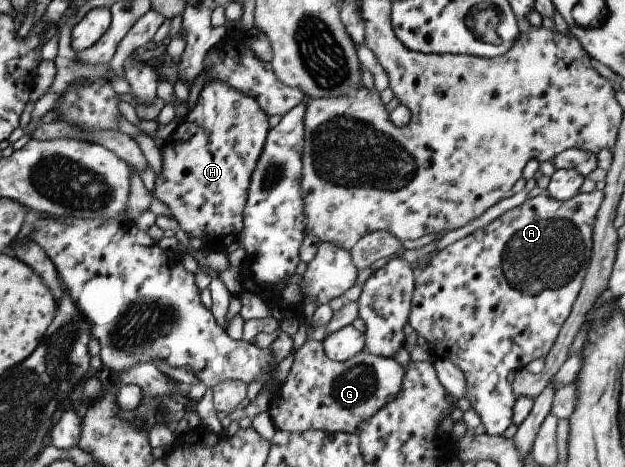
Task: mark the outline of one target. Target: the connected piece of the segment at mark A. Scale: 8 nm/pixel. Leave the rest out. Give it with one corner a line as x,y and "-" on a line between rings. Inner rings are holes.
594,189
592,192
576,194
564,201
556,201
550,198
550,196
540,195
535,198
528,198
524,200
521,206
508,210
495,220
492,220
490,224
486,224
483,228
474,230
472,234
468,234
468,236
464,236
464,238
446,245
442,250
436,252
432,258
429,258
428,264
418,271
418,278
414,281
411,295
407,323
411,325
412,330
417,335
424,338
434,359
445,358
464,374
464,381
466,382
465,398
470,401
471,409
479,417
480,423
487,435
501,436
504,430
512,424
513,405
515,404
516,397
514,397
511,384
506,382
506,376
510,372
525,368
528,362
532,362
536,358
545,358
550,348
552,348
554,340
558,337
560,328
567,320
572,304
574,304
574,300
576,300
576,296
580,292
582,280
586,274
587,265
590,262
594,218
596,218
603,196
602,190

